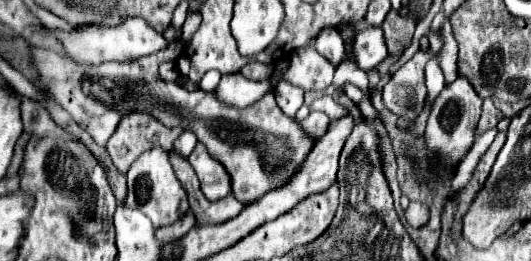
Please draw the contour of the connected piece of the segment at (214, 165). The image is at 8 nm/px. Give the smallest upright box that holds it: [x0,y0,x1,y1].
[188,144,230,202]

